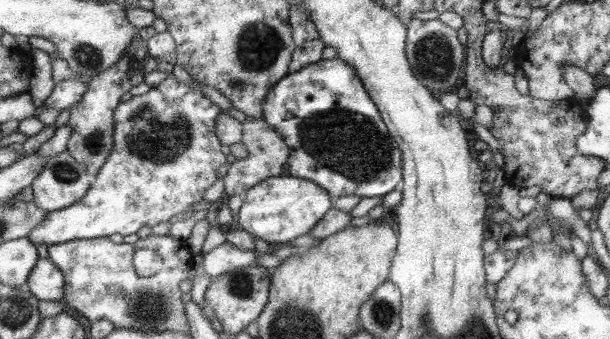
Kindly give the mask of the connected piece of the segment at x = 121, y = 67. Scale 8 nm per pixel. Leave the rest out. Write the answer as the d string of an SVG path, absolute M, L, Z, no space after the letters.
M137 37L128 52L113 68L97 73L89 82L88 89L83 98L69 109L69 124L73 133L67 141L66 150L72 154L90 175L95 175L107 160L108 154L113 148L113 114L115 108L121 104L123 94L127 94L133 86L139 86L145 82L144 63L148 58L148 46L140 37Z

